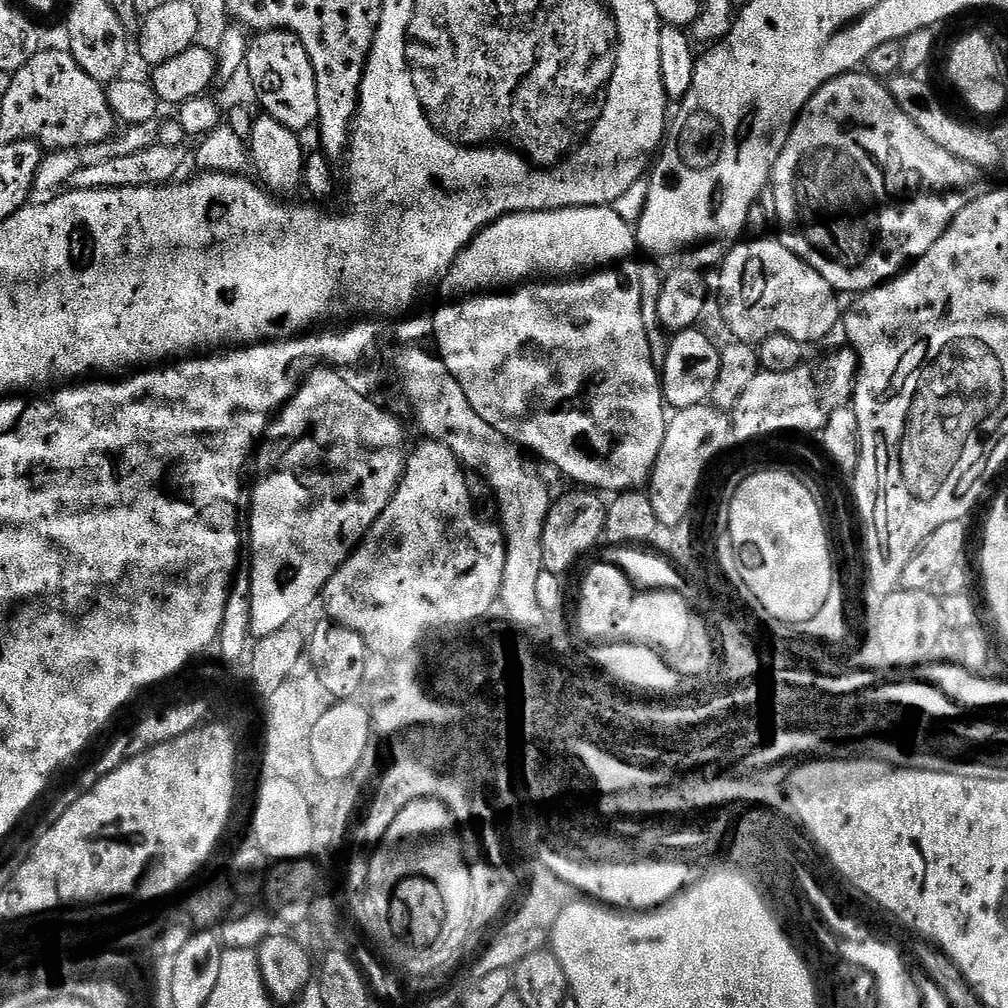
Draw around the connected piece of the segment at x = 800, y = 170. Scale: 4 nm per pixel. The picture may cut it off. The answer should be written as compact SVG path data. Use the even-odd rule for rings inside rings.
M853 70L851 72L845 72L842 76L835 76L834 79L828 81L827 84L815 92L810 99L808 99L808 105L805 106L803 112L801 112L798 119L796 119L796 125L792 128L792 132L788 135L788 145L784 147L784 151L780 153L778 163L772 167L772 179L770 181L770 196L772 192L772 200L776 203L776 216L774 212L774 220L780 223L780 232L778 232L778 239L790 249L793 254L800 260L805 260L811 268L818 270L818 274L822 274L822 278L826 278L826 282L832 288L832 291L837 294L843 294L843 292L852 292L851 294L863 294L895 277L897 273L901 271L909 262L915 262L920 259L921 256L926 254L926 250L930 250L930 246L934 246L934 242L938 242L938 238L942 238L942 234L952 224L952 219L955 218L958 213L964 209L972 200L977 200L979 196L984 195L986 191L986 185L984 185L985 173L979 168L970 166L970 162L962 162L962 158L954 158L954 154L949 154L947 150L942 150L942 146L937 146L933 140L926 138L926 134L922 134L922 130L918 130L918 126L914 126L914 122L910 122L910 118L906 118L906 114L902 114L902 110L898 106L898 102L894 102L894 98L888 93L887 87L876 77L865 74L860 70Z

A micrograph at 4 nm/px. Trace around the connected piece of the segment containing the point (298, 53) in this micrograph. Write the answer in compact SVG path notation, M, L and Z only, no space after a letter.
M261 32L251 37L248 46L250 76L257 91L259 107L272 116L283 128L301 130L317 123L318 90L314 78L314 66L292 32Z

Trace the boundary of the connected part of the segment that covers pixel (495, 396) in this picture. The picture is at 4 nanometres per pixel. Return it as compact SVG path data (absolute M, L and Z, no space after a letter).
M612 206L511 212L509 216L500 216L481 228L456 255L456 261L444 273L439 285L444 305L432 316L434 344L440 361L444 363L446 370L450 370L450 374L454 374L466 398L470 398L470 406L474 406L474 410L478 410L478 414L482 414L482 418L486 418L486 422L490 422L490 426L494 426L494 430L501 432L507 440L519 444L533 457L541 456L562 475L569 476L576 483L573 485L599 490L601 493L608 492L607 494L636 490L649 483L658 462L658 450L662 450L662 442L666 438L669 421L662 376L651 361L646 327L642 322L639 267L637 262L632 261L635 252L638 252L638 245L633 225L624 221Z

